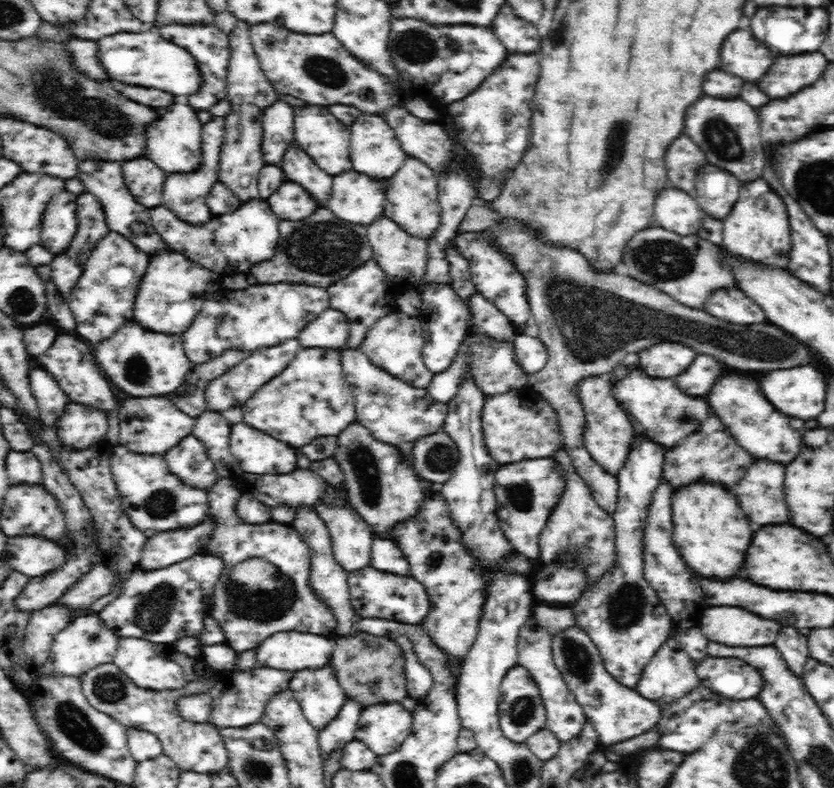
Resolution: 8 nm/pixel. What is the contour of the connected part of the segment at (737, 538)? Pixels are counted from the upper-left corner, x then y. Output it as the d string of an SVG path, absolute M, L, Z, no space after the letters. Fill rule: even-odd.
M690 486L678 498L672 498L672 536L684 562L706 578L732 578L742 568L746 550L752 540L748 518L742 514L738 500L724 486Z

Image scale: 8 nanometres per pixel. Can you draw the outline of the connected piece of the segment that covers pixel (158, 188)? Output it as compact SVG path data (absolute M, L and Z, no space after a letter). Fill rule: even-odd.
M145 156L126 161L121 167L126 186L138 203L150 209L162 205L164 181L168 176L165 170Z

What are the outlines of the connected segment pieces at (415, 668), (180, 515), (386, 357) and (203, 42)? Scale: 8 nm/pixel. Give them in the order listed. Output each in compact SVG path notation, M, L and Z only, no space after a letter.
M398 637L396 639L398 647L402 650L404 657L404 674L406 675L406 690L408 696L419 700L421 697L426 697L432 688L432 675L422 662L418 661L412 645L406 637Z
M117 444L110 456L110 473L121 496L122 508L132 525L138 530L152 534L163 530L193 527L194 522L202 522L209 508L207 492L198 487L188 486L170 473L165 455L140 454Z
M398 310L376 321L365 335L366 338L358 349L362 353L366 353L366 356L370 358L374 365L378 365L378 367L383 368L386 372L400 378L412 387L427 388L433 374L430 373L430 370L427 370L422 358L424 337L422 323L418 316L408 316Z
M166 25L159 28L161 36L167 42L176 43L184 47L198 62L198 69L204 72L201 76L206 76L206 90L198 94L198 98L186 98L183 100L192 108L198 108L198 112L208 111L218 101L226 99L227 95L227 66L230 58L229 36L214 25Z

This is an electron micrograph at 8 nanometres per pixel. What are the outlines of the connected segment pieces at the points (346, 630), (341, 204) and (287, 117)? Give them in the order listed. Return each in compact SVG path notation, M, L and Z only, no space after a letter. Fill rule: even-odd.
M302 506L295 512L295 520L292 523L302 539L306 541L308 550L310 551L310 573L309 584L310 589L314 590L314 595L332 611L336 617L336 631L340 637L348 637L356 634L357 622L360 620L359 614L355 613L351 603L350 587L347 581L348 571L344 570L334 558L330 535L326 524L318 516L317 509L313 506Z
M349 170L333 178L330 200L325 207L336 217L367 227L383 214L385 180Z
M278 100L263 113L261 151L264 164L280 166L290 142L295 142L294 109Z

